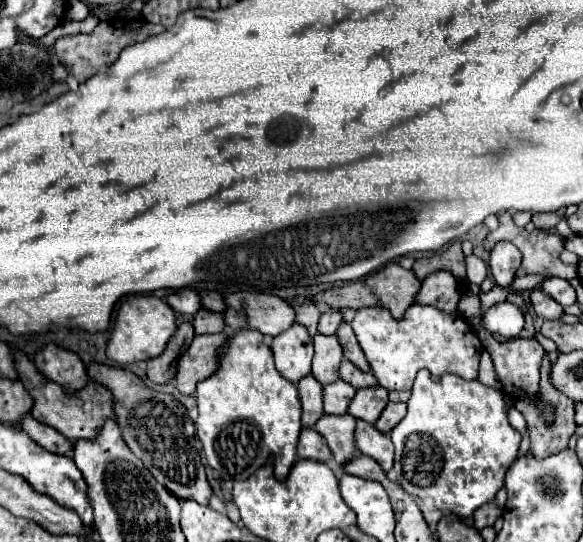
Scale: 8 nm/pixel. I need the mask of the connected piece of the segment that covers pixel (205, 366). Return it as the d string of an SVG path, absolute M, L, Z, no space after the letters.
M228 333L196 335L192 345L182 353L176 371L176 389L184 395L196 391L196 383L216 371L216 351L226 341Z

